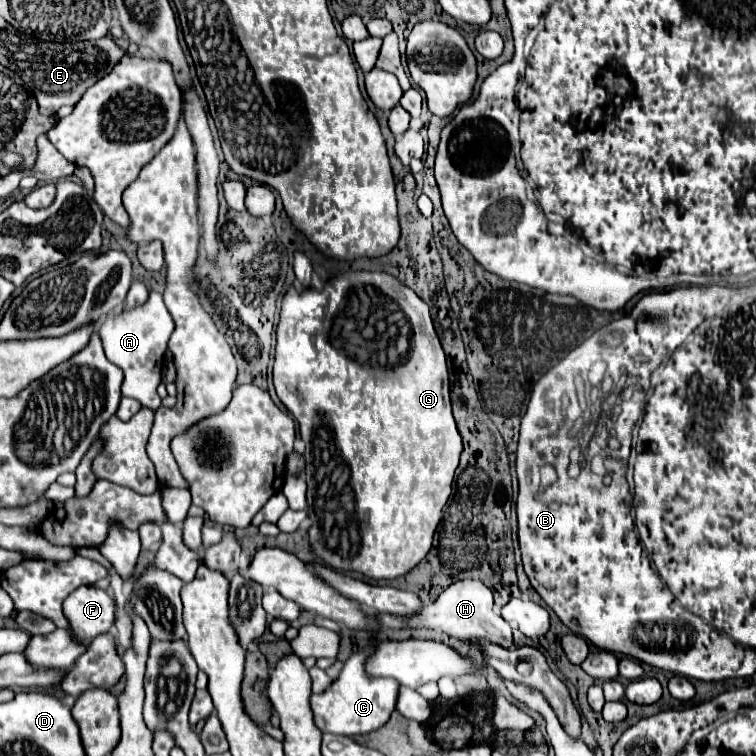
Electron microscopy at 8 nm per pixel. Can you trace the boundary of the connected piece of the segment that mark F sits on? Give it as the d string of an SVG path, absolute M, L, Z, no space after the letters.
M95 586L77 588L63 602L63 612L71 622L73 634L81 642L91 642L97 634L109 632L115 620L115 600Z

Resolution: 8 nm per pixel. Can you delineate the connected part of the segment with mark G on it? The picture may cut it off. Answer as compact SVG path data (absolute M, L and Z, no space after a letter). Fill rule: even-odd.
M347 272L343 276L337 276L335 280L327 282L325 288L321 292L309 288L309 290L303 290L303 292L297 292L295 288L289 288L287 294L283 296L283 304L281 304L281 320L279 320L279 326L277 326L277 346L275 346L275 364L273 364L273 382L275 382L275 390L277 390L277 396L279 400L285 404L285 408L293 414L293 418L299 422L299 432L301 432L301 438L303 442L307 444L305 448L305 482L307 482L307 512L309 512L309 518L313 518L313 524L311 528L307 530L307 536L309 536L309 544L311 544L311 552L327 566L327 568L333 568L333 570L339 570L339 572L359 572L367 578L373 578L373 580L395 580L403 574L407 574L409 570L413 570L425 556L427 552L431 550L431 544L433 544L433 536L435 536L435 530L443 518L443 508L451 496L451 490L453 490L453 476L455 476L455 468L459 464L459 454L463 452L463 442L461 442L461 436L459 436L459 430L457 430L457 424L455 424L455 418L451 414L451 402L449 402L449 370L447 370L447 360L445 360L445 354L443 354L443 348L439 344L439 338L435 334L435 328L433 328L433 322L431 322L431 316L429 316L429 306L407 286L403 286L397 278L389 276L389 274L383 274L383 272Z

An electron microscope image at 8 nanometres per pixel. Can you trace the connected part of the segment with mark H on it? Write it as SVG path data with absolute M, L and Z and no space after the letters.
M471 578L453 582L447 590L441 592L437 602L423 606L423 610L419 614L415 614L413 618L403 620L403 618L397 618L397 616L379 614L379 624L383 624L385 628L403 628L403 626L431 628L431 630L441 630L441 632L457 636L457 638L465 638L465 640L473 640L473 638L489 640L489 642L495 642L499 646L505 646L505 648L509 648L513 644L511 626L495 610L491 590L481 580L471 580Z

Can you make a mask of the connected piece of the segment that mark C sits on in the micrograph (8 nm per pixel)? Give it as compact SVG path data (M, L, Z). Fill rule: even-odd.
M361 648L355 654L351 654L345 660L345 666L337 680L323 692L311 696L311 710L315 726L321 732L341 734L341 736L357 736L373 732L375 728L381 728L391 712L395 710L395 700L399 694L399 682L391 678L375 678L367 676L365 660L371 654L371 648Z

